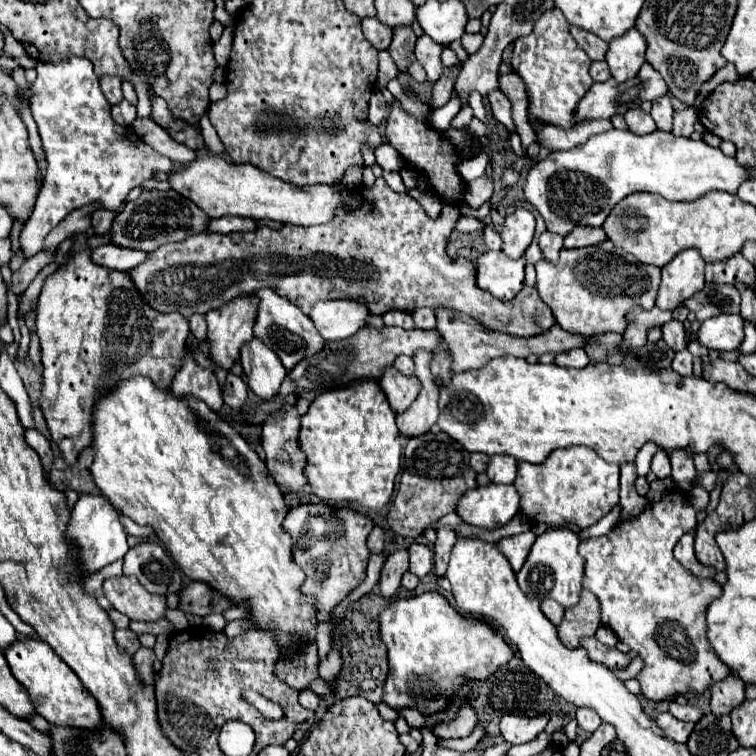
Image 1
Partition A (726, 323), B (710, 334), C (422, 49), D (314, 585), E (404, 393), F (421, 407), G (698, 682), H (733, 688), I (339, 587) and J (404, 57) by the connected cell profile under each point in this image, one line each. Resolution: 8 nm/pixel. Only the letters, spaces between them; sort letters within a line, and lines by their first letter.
A B
C
D I
E
F
G
H
J

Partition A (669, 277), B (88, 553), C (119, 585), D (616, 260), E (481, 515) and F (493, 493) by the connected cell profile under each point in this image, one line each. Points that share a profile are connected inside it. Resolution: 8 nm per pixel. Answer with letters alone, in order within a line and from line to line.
A
B
C
D
E F

